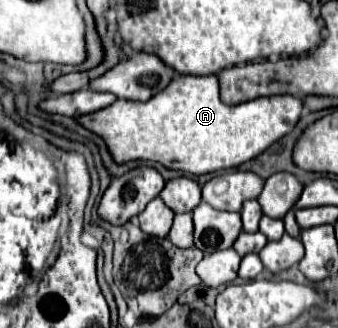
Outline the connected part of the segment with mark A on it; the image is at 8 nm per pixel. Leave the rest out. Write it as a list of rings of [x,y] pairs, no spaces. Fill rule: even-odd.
[[[175,75],[171,79],[171,85],[167,85],[163,93],[151,97],[147,103],[117,99],[109,107],[75,117],[75,121],[105,141],[117,165],[129,161],[155,161],[167,169],[175,169],[191,175],[203,175],[203,173],[233,169],[257,157],[277,139],[287,135],[293,129],[293,125],[299,121],[301,113],[303,113],[303,103],[291,95],[271,95],[271,97],[245,101],[239,105],[225,105],[219,99],[219,83],[215,75],[205,75],[205,77]]]

